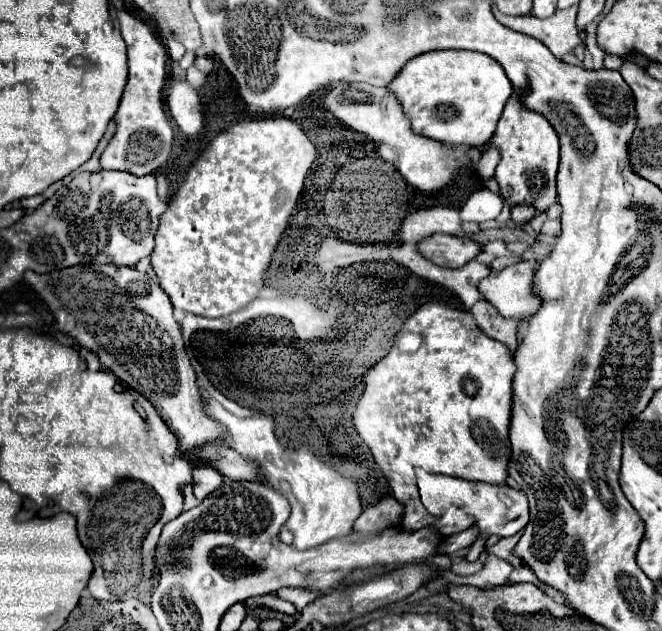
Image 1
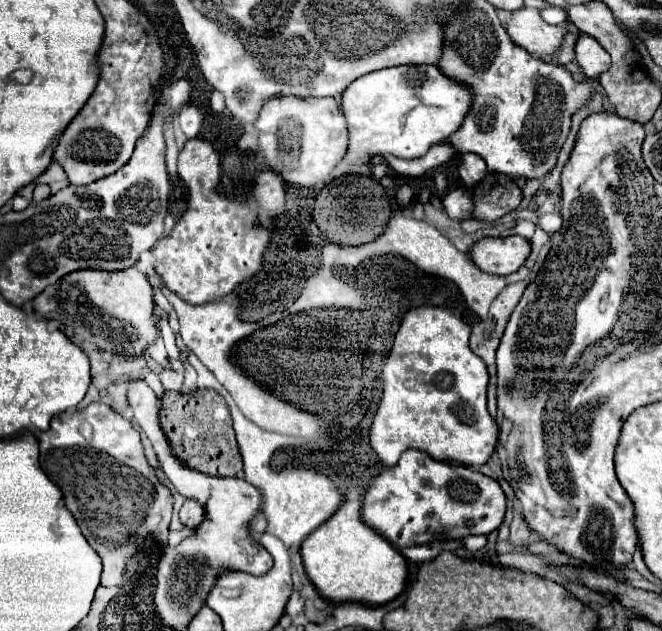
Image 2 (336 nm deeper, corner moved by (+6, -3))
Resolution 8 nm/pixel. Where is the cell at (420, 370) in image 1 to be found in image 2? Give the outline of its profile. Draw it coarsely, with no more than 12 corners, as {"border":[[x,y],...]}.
{"border":[[448,308],[404,316],[370,446],[484,466],[488,370]]}

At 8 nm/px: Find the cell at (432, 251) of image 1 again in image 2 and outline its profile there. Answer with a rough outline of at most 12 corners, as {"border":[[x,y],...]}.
{"border":[[522,236],[480,238],[470,260],[488,274],[516,272],[530,254]]}

